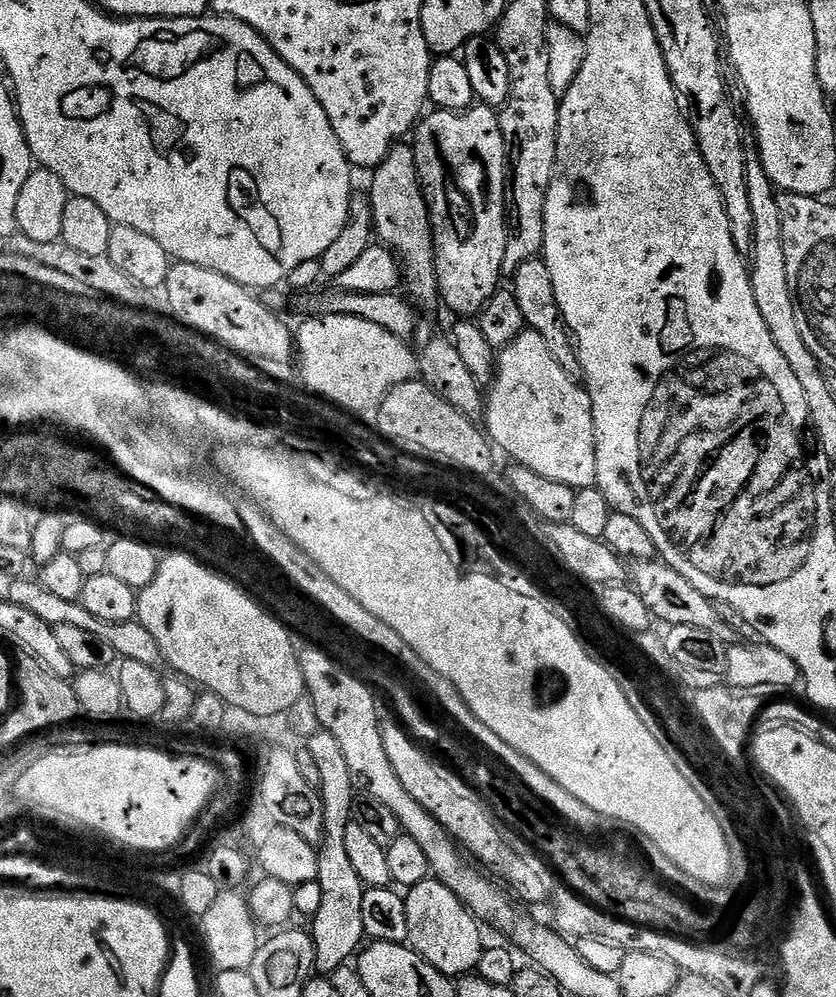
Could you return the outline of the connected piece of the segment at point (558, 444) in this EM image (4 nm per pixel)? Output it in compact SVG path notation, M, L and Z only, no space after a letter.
M525 330L514 342L499 349L494 375L486 388L483 423L488 424L489 441L519 467L529 468L534 474L542 474L542 478L550 478L550 482L562 482L562 486L577 490L595 485L596 435L590 394L577 377L566 374L566 370L554 362L554 354L550 354L546 342L542 342L542 334Z

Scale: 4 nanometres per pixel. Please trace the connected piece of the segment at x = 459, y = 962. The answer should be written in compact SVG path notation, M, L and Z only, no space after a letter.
M435 878L423 880L418 886L407 889L406 899L406 922L408 923L407 943L418 953L430 966L434 966L442 975L449 978L463 978L475 969L480 960L480 953L484 951L485 941L480 941L481 925L468 908L446 886L442 886Z

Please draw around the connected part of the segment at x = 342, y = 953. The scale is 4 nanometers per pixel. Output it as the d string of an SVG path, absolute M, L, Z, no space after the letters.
M318 730L307 737L304 750L310 754L320 773L318 789L323 804L324 837L318 848L319 862L316 880L322 889L321 909L313 916L310 935L315 943L315 971L322 976L333 975L343 967L363 945L365 935L362 926L362 898L366 891L346 851L346 826L351 823L352 808L356 801L356 789L347 769L346 758L338 742L329 732Z

